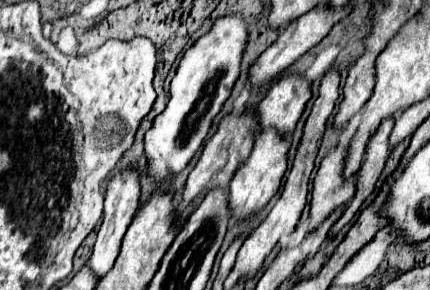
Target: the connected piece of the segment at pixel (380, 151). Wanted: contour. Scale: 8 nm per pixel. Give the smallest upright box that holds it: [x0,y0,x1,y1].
[330,116,396,236]

